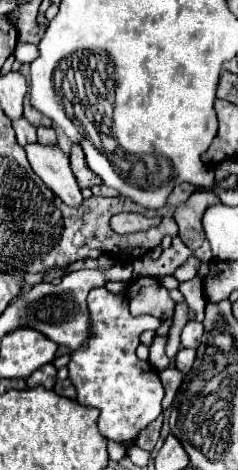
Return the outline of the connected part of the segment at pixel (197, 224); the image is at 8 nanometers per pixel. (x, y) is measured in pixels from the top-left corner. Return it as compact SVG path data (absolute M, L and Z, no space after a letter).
M195 191L189 195L189 199L185 203L175 207L173 219L179 225L179 237L191 251L195 251L205 241L203 227L201 227L203 209L207 209L207 205L215 205L215 203L219 203L219 197L215 193Z

